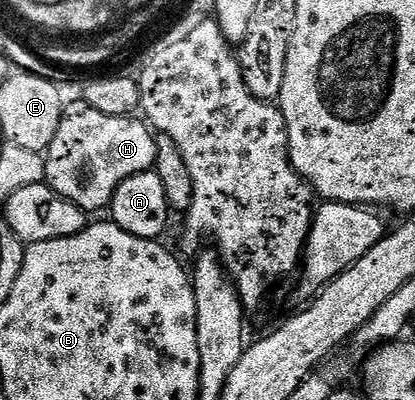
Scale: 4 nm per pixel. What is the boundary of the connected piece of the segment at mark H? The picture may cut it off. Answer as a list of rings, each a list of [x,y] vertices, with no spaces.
[[[75,98],[72,104],[70,101],[45,153],[46,184],[85,213],[104,211],[125,178],[154,169],[156,133],[142,119],[135,119],[101,114],[81,98]]]

